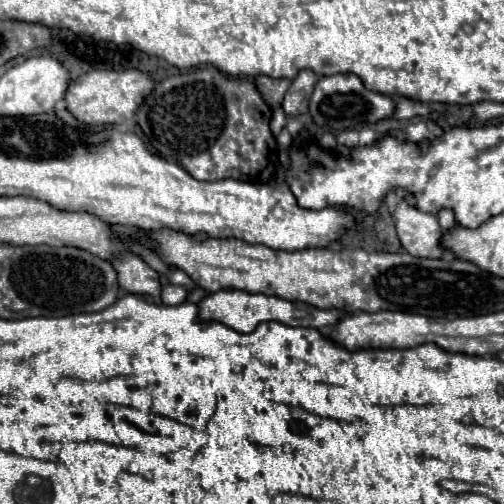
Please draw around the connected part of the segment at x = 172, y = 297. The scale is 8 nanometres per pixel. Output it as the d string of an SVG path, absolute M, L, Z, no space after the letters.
M166 284L162 288L162 300L164 304L182 304L188 298L188 290L184 286L174 286L174 284Z

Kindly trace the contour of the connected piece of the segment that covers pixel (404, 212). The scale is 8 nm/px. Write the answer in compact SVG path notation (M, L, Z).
M402 200L394 212L396 230L404 250L420 258L444 258L442 228L438 218L428 212L416 210L410 202Z

